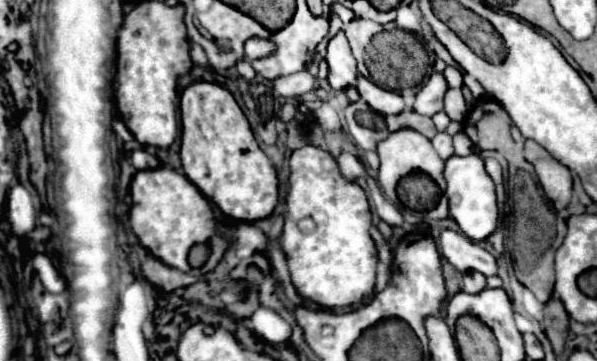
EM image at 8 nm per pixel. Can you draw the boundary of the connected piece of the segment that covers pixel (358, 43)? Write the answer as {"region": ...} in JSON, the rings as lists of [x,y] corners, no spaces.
{"region":[[[352,19],[348,25],[344,25],[344,33],[346,33],[350,47],[352,47],[352,53],[358,61],[358,71],[364,77],[368,77],[368,69],[364,65],[364,45],[368,45],[376,33],[382,33],[388,27],[390,25],[380,25],[380,23],[366,21],[366,19]]]}

